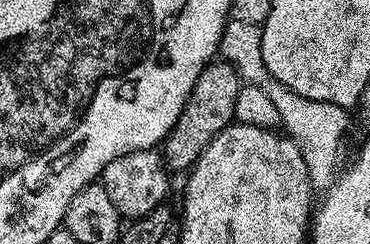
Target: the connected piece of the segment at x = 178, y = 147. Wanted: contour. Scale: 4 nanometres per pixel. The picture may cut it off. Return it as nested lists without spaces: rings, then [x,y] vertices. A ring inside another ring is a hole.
[[[213,62],[207,64],[198,74],[194,82],[194,90],[172,128],[172,132],[164,139],[162,155],[164,163],[169,169],[191,169],[196,160],[206,150],[208,143],[213,140],[227,124],[233,123],[234,104],[238,100],[238,90],[242,86],[240,75],[227,62]],[[220,63],[220,64],[219,64]]]

